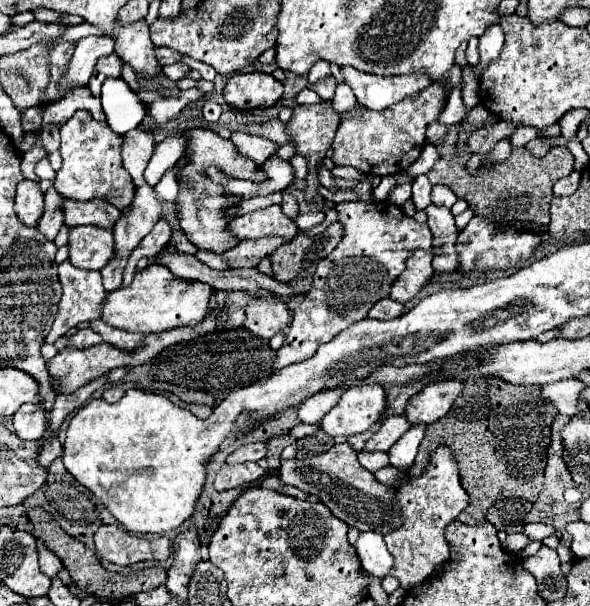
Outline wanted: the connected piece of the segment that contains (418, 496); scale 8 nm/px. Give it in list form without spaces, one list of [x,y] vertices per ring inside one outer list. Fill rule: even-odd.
[[[445,444],[435,448],[421,476],[409,476],[405,484],[395,488],[395,500],[397,504],[401,504],[403,524],[385,534],[385,542],[395,560],[391,576],[399,578],[401,588],[409,590],[427,580],[441,562],[449,560],[449,546],[443,538],[443,528],[453,522],[469,504],[469,496],[459,482],[459,468],[457,460],[453,458],[453,450],[449,450],[449,446]]]

